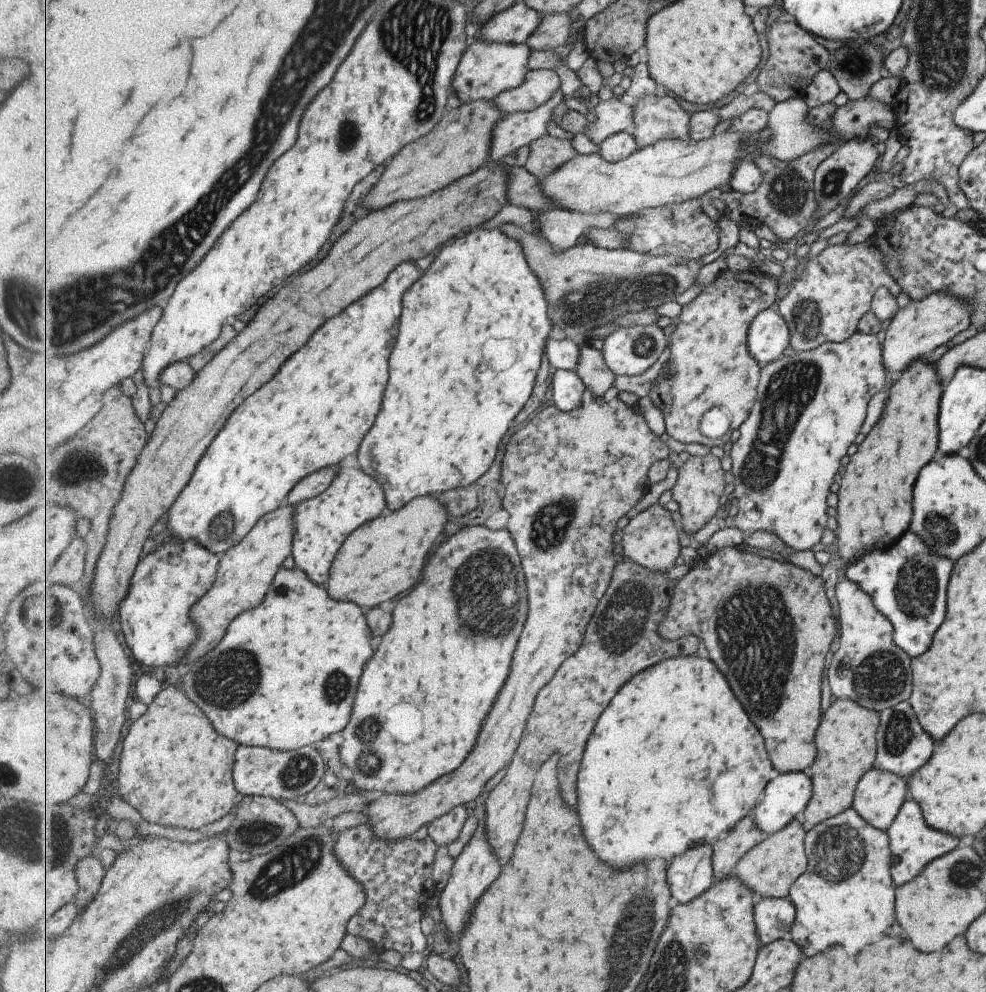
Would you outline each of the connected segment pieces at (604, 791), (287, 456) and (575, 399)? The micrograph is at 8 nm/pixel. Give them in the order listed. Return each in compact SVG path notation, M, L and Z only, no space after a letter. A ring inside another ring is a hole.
M703 653L673 657L653 665L653 668L639 674L639 678L633 678L627 686L623 686L623 690L619 690L615 702L611 702L611 706L607 708L607 714L599 718L599 726L595 726L595 734L587 744L583 770L579 770L579 816L583 818L583 830L587 830L587 842L591 842L595 854L599 854L599 858L603 858L603 862L607 862L613 870L629 870L635 864L652 862L659 858L672 863L679 854L686 853L695 846L707 842L714 844L721 836L730 833L746 814L753 812L762 801L767 785L779 776L770 752L765 750L765 740L759 728L751 722L743 704L733 694L727 678L719 672L715 662L707 658L709 656L703 656Z
M409 262L395 268L383 286L371 290L371 294L321 326L313 334L311 342L293 354L283 364L283 370L279 370L279 374L275 374L275 378L267 382L255 398L247 398L247 402L231 414L225 428L219 431L189 484L168 512L168 528L172 537L179 542L197 540L222 557L237 546L263 516L279 510L291 490L306 476L322 468L339 467L343 458L359 450L363 434L373 428L377 414L381 412L385 386L389 382L389 356L397 344L401 326L403 296L419 278L421 272Z
M556 369L552 378L552 399L559 410L569 413L584 404L589 388L576 370Z

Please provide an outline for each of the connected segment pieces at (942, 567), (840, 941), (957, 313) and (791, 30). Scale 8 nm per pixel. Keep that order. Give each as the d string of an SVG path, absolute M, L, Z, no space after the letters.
M905 532L887 550L868 551L845 569L843 576L871 596L875 610L891 623L893 644L912 659L927 650L933 632L945 618L946 586L952 564L947 558L933 555L917 535Z
M849 808L806 831L803 842L807 862L803 874L789 890L797 916L788 937L803 946L807 958L835 944L843 946L847 954L861 952L895 922L887 832L867 824Z
M934 293L921 301L910 300L904 308L898 308L891 322L886 324L885 338L882 345L882 364L887 371L897 373L905 371L915 360L921 359L923 354L929 354L938 346L945 345L955 334L966 330L970 325L970 303L963 303L947 294Z
M794 22L773 23L766 32L769 45L769 58L754 79L760 85L760 91L781 103L792 97L803 96L807 86L817 72L824 70L830 62L829 52L815 42L810 33Z

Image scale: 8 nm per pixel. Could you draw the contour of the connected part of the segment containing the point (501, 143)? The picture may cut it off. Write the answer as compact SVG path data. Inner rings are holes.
M559 91L547 104L543 104L537 110L505 114L494 128L491 160L501 161L507 154L547 136L555 116L555 108L561 102L563 102L563 96Z

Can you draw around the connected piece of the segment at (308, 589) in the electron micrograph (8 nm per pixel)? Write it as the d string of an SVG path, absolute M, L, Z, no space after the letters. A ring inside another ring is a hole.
M296 566L291 570L281 568L265 600L235 618L219 648L191 666L199 668L199 672L191 674L189 670L183 676L183 688L193 702L199 702L199 708L215 722L215 728L240 746L271 747L282 751L302 749L315 742L321 743L349 725L363 668L375 654L371 640L373 630L369 628L361 606L355 602L333 600L327 588L319 588ZM237 662L245 662L245 672Z

